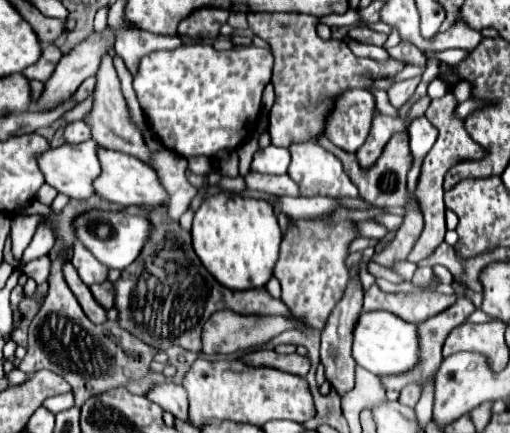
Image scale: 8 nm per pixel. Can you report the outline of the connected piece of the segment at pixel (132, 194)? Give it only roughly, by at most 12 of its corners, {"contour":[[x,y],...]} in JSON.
{"contour":[[100,149],[100,197],[122,207],[170,195],[138,157]]}

